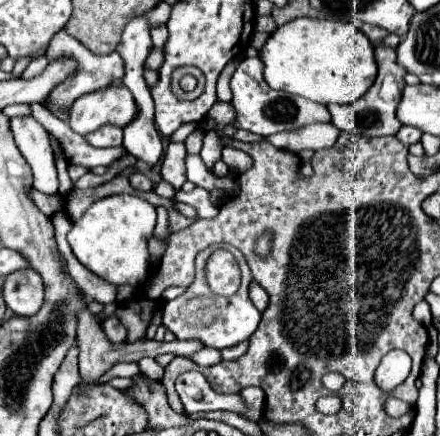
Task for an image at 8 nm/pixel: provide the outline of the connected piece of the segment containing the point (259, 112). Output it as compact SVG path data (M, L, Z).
M244 58L238 64L236 72L232 74L232 80L230 80L232 108L236 112L236 118L230 122L232 126L260 134L260 136L272 136L276 132L292 132L316 122L330 122L330 112L324 104L288 94L288 92L272 90L264 80L262 70L264 70L264 64L260 58Z

